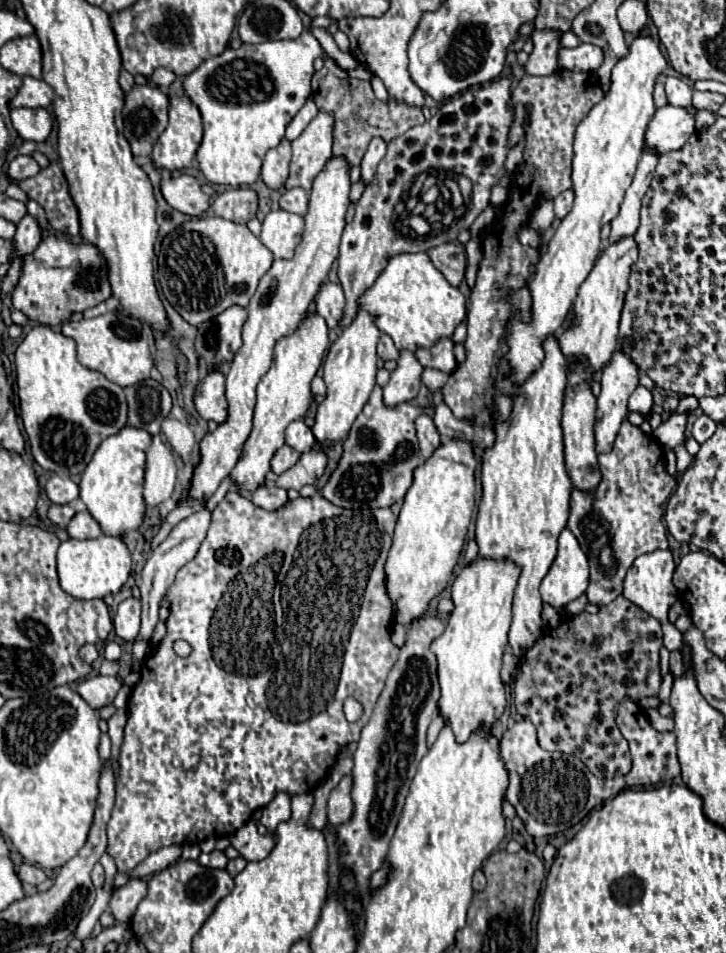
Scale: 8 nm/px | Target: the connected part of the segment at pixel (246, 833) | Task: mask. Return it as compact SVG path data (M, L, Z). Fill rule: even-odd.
M247 821L239 831L231 835L231 845L245 861L261 861L269 855L275 843L271 835L259 835L257 825L253 821Z

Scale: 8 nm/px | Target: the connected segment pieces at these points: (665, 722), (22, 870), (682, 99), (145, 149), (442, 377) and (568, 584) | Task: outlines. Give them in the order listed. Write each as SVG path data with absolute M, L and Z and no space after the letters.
M658 707L649 709L647 711L647 717L652 727L659 732L673 731L674 729L673 720L660 715Z
M27 863L19 865L19 869L17 869L17 875L19 875L19 879L21 879L21 881L25 881L25 883L31 883L31 885L37 885L37 883L41 883L41 881L45 881L45 879L47 879L47 875L43 873L43 869L41 869L41 867L27 865Z
M679 77L665 79L665 93L671 105L677 105L677 107L691 105L691 87L685 81L681 81Z
M135 85L125 95L125 139L135 157L149 157L155 141L167 127L169 97L155 85Z
M425 369L423 371L423 383L427 385L427 389L431 393L437 393L445 385L445 381L447 381L447 375L437 371L437 369Z
M563 529L559 535L557 557L541 581L541 597L545 603L563 609L569 601L585 593L589 583L589 563L575 535Z

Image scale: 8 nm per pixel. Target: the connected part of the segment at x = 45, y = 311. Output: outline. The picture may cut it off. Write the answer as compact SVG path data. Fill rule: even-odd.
M45 235L35 253L23 257L23 273L13 291L13 307L35 323L59 327L75 311L83 313L109 297L111 285L107 281L107 263L97 247L89 243L75 245L57 235Z

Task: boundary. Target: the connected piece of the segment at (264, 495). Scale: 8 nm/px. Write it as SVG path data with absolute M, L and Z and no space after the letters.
M261 485L253 495L251 501L267 511L275 511L279 509L283 503L287 503L287 491L275 485Z

